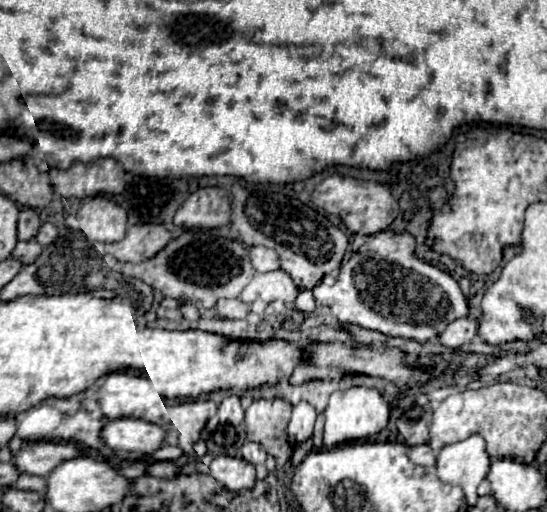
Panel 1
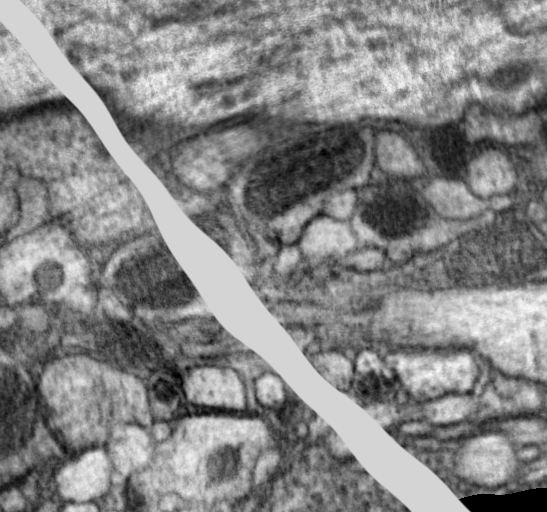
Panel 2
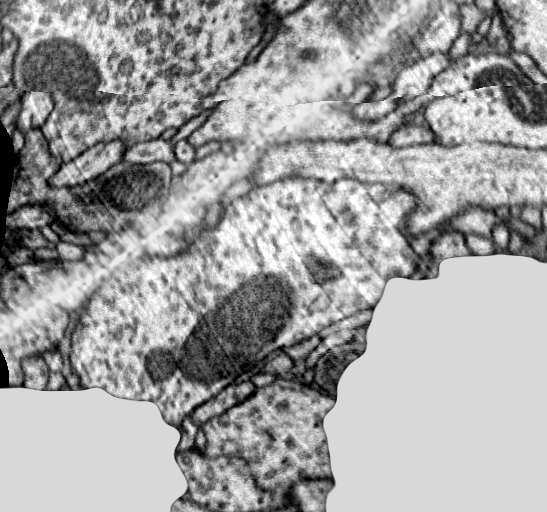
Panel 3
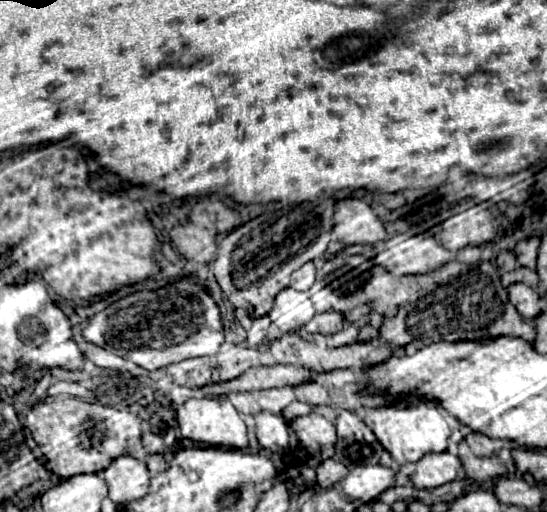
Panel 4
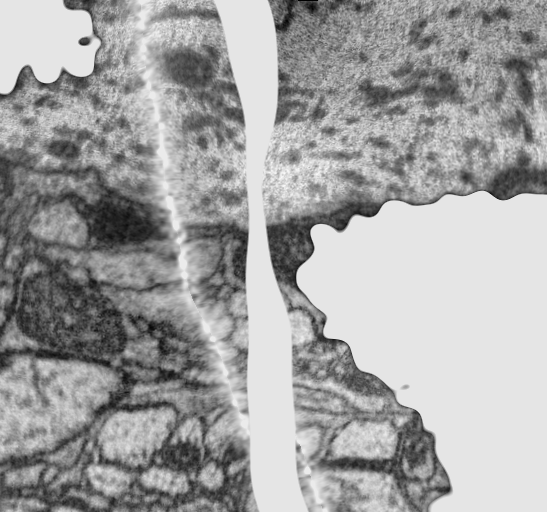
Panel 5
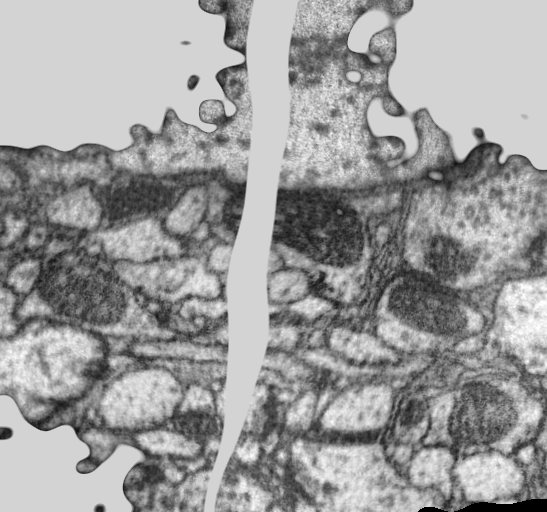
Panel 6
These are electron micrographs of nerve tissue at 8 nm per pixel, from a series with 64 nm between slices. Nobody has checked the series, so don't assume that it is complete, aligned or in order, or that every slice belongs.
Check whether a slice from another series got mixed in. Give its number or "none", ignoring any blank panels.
3

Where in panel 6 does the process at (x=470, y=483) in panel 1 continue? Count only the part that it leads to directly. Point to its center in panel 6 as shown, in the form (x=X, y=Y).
(x=430, y=466)

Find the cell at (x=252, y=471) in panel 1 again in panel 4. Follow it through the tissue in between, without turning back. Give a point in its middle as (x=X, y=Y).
(x=365, y=483)

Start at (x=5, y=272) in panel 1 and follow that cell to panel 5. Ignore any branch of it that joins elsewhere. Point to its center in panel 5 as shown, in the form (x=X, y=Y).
(x=0, y=305)

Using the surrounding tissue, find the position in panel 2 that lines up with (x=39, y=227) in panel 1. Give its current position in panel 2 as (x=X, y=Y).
(x=541, y=206)

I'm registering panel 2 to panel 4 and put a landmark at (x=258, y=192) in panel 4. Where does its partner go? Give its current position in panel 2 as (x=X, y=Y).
(x=288, y=116)

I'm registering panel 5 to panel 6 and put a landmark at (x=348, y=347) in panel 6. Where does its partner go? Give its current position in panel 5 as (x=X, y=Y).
(x=352, y=388)

